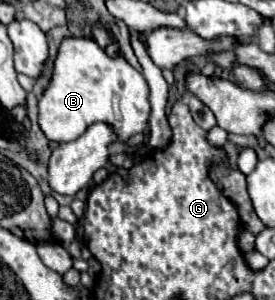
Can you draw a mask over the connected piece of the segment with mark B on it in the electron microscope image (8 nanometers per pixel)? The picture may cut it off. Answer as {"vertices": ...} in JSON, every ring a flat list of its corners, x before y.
{"vertices":[[70,37,60,45,52,81,38,103,40,127,48,139,66,143,80,137,92,123,104,121,116,127,116,133,124,143,134,135,134,131,144,133,148,129,148,93,150,89,142,73,130,67,122,55,120,59,108,59,104,49,100,49,94,41]]}

